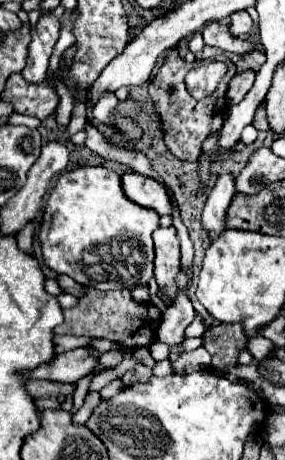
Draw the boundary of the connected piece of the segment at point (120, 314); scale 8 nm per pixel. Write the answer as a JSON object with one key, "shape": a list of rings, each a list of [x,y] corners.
{"shape":[[[87,289],[85,297],[79,299],[79,305],[65,311],[65,323],[57,327],[61,335],[85,335],[93,339],[109,339],[123,347],[137,349],[151,343],[157,333],[161,313],[151,303],[135,303],[129,289],[121,291],[99,291]]]}

